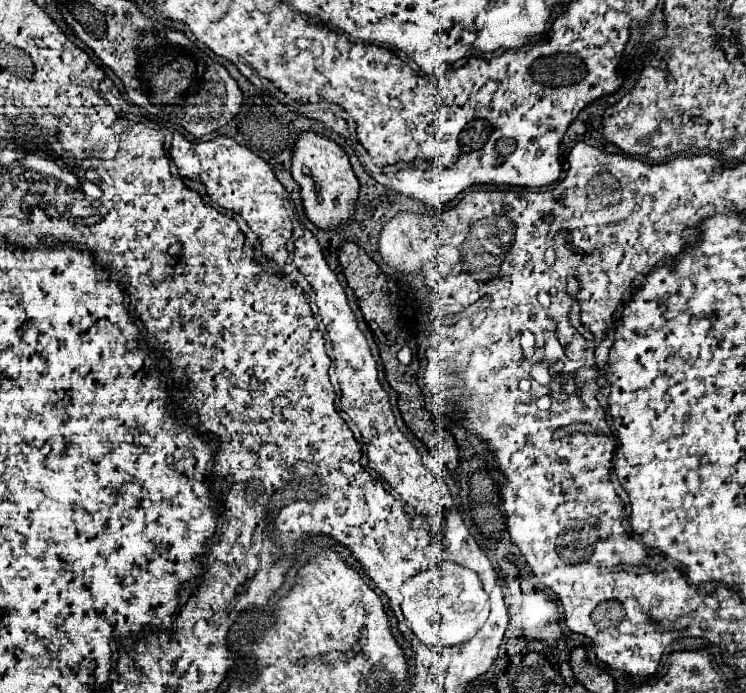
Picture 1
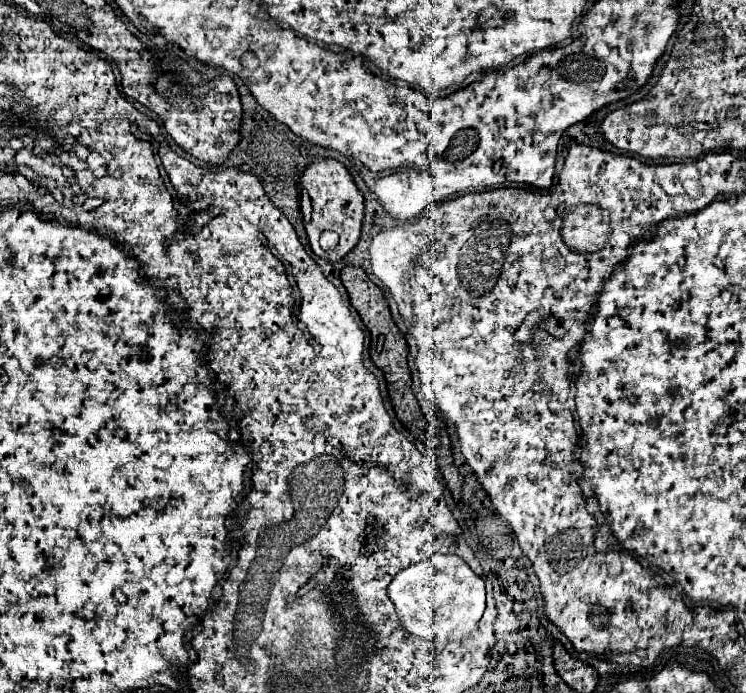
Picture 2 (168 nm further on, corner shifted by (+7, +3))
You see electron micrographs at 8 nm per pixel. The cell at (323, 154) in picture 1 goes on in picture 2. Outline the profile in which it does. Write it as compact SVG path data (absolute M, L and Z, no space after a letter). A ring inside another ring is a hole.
M315 159L311 165L307 165L303 169L299 187L307 189L311 203L313 203L313 213L311 213L311 221L305 223L305 231L309 237L309 245L313 249L315 255L327 259L327 261L339 261L343 259L359 241L359 231L361 231L361 219L363 219L363 195L359 193L353 177L349 175L349 171L345 169L343 163L339 163L337 159ZM323 231L335 231L339 235L339 245L331 251L323 251L319 245L319 237Z

